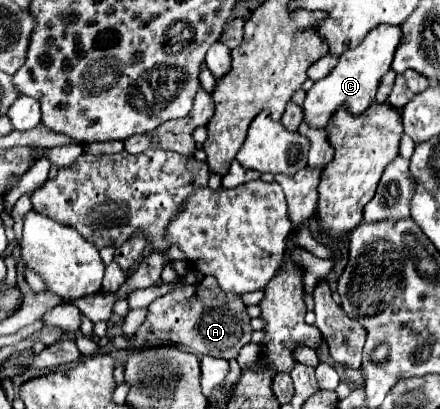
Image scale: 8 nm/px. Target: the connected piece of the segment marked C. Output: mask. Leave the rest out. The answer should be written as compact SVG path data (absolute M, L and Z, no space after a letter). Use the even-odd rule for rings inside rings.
M376 26L360 46L352 48L350 52L344 52L340 56L338 66L322 80L314 82L310 88L302 108L304 108L304 122L314 128L314 130L324 130L332 122L332 116L340 110L346 108L352 116L362 116L374 102L376 102L376 92L382 82L382 76L390 70L392 56L396 46L400 44L400 28L398 26Z

